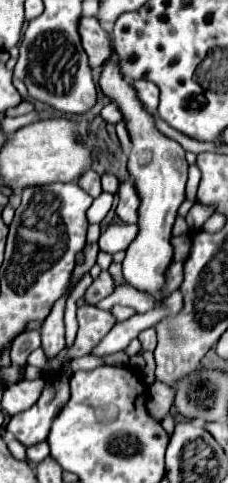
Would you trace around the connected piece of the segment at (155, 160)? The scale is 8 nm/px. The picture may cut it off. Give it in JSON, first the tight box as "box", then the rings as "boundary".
{"box":[98,53,188,305],"boundary":[[[116,53],[100,67],[98,85],[102,93],[114,101],[126,121],[126,129],[132,141],[132,151],[128,157],[128,173],[134,181],[134,187],[140,197],[138,207],[138,235],[126,249],[126,257],[122,261],[122,275],[128,285],[134,289],[148,293],[154,297],[154,305],[164,305],[164,287],[166,287],[166,271],[170,269],[172,257],[174,257],[174,245],[172,245],[172,227],[178,215],[178,207],[184,203],[186,193],[186,179],[188,179],[188,163],[184,157],[184,149],[178,141],[162,135],[156,127],[156,117],[142,105],[138,99],[136,89],[132,87],[132,81],[122,73],[120,59]]]}

